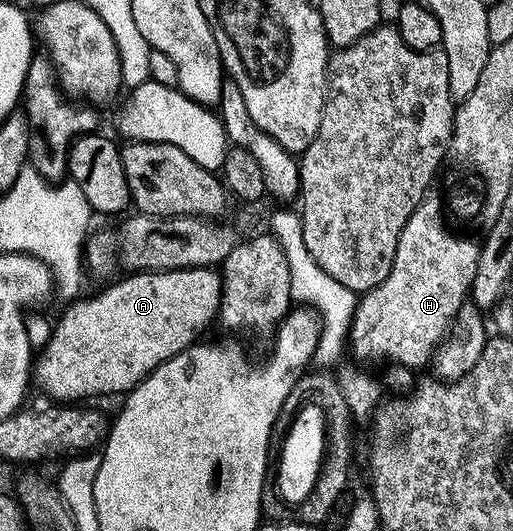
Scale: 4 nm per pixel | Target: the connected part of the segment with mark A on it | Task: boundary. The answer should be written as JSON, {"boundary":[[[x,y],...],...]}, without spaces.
{"boundary":[[[213,267],[177,268],[171,272],[136,272],[107,286],[103,292],[78,300],[51,327],[42,353],[32,364],[32,380],[54,402],[82,402],[85,396],[105,392],[129,393],[168,358],[180,354],[199,339],[198,336],[218,315],[222,301],[222,277]]]}

